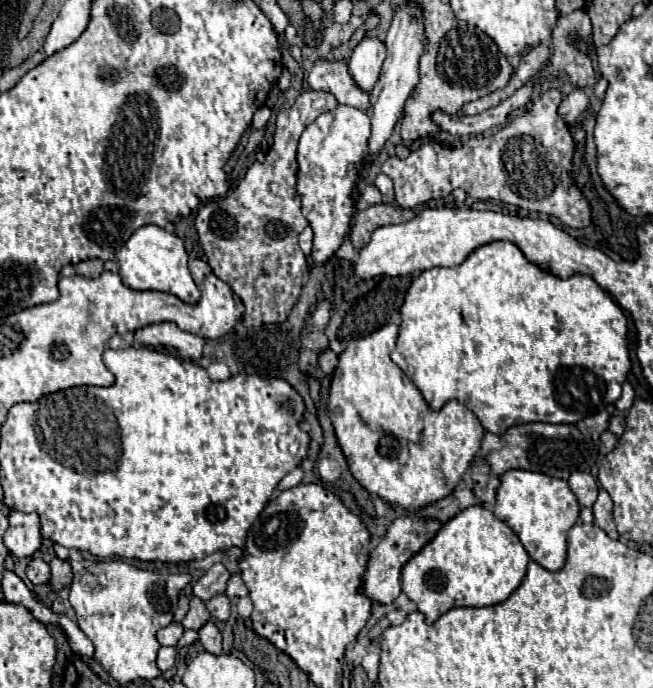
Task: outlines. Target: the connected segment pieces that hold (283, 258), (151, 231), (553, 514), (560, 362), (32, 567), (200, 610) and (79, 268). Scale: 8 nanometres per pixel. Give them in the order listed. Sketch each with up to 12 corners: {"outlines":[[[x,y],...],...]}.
{"outlines":[[[304,90],[266,160],[196,216],[246,328],[300,298],[308,226],[296,192],[306,126],[336,108]],[[158,226],[138,228],[116,252],[134,290],[200,300],[184,242]],[[500,476],[494,516],[546,570],[564,566],[580,506],[560,478]],[[512,242],[412,280],[392,360],[484,430],[620,398],[628,320]],[[32,558],[26,576],[32,584],[50,580],[50,566],[42,558]],[[200,598],[190,600],[190,610],[184,616],[182,626],[200,630],[208,620]],[[98,258],[78,262],[76,274],[98,278],[104,272]]]}

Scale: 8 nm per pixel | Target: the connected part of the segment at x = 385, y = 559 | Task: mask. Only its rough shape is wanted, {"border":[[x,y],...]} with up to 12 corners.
{"border":[[420,516],[392,522],[368,554],[362,594],[392,604],[402,566],[442,524]]}

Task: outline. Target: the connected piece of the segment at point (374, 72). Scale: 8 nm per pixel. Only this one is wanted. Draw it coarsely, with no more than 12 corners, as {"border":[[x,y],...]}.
{"border":[[364,38],[348,60],[362,92],[378,80],[386,46]]}

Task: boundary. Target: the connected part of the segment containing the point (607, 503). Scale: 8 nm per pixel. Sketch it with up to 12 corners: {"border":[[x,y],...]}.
{"border":[[604,488],[592,506],[594,522],[618,538],[610,494]]}

